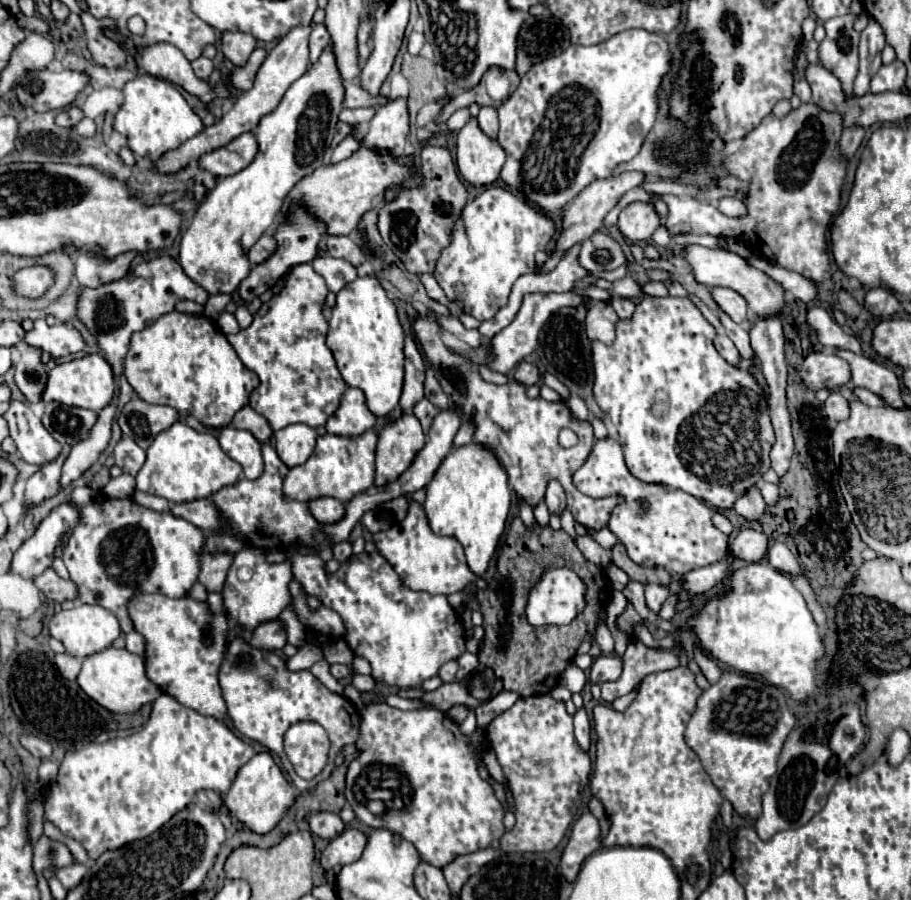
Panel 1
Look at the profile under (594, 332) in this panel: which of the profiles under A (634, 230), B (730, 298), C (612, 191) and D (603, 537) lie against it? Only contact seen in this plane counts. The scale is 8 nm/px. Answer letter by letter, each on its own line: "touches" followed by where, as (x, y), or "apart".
A: apart
B: apart
C: apart
D: apart

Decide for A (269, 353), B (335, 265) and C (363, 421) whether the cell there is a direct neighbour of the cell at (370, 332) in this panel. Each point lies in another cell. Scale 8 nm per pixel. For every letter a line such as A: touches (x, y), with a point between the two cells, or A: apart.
A: touches (333, 356)
B: touches (346, 284)
C: touches (365, 400)

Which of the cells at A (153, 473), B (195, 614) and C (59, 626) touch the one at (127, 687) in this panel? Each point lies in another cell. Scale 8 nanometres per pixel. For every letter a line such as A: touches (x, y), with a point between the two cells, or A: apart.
A: apart
B: touches (148, 677)
C: touches (96, 652)

